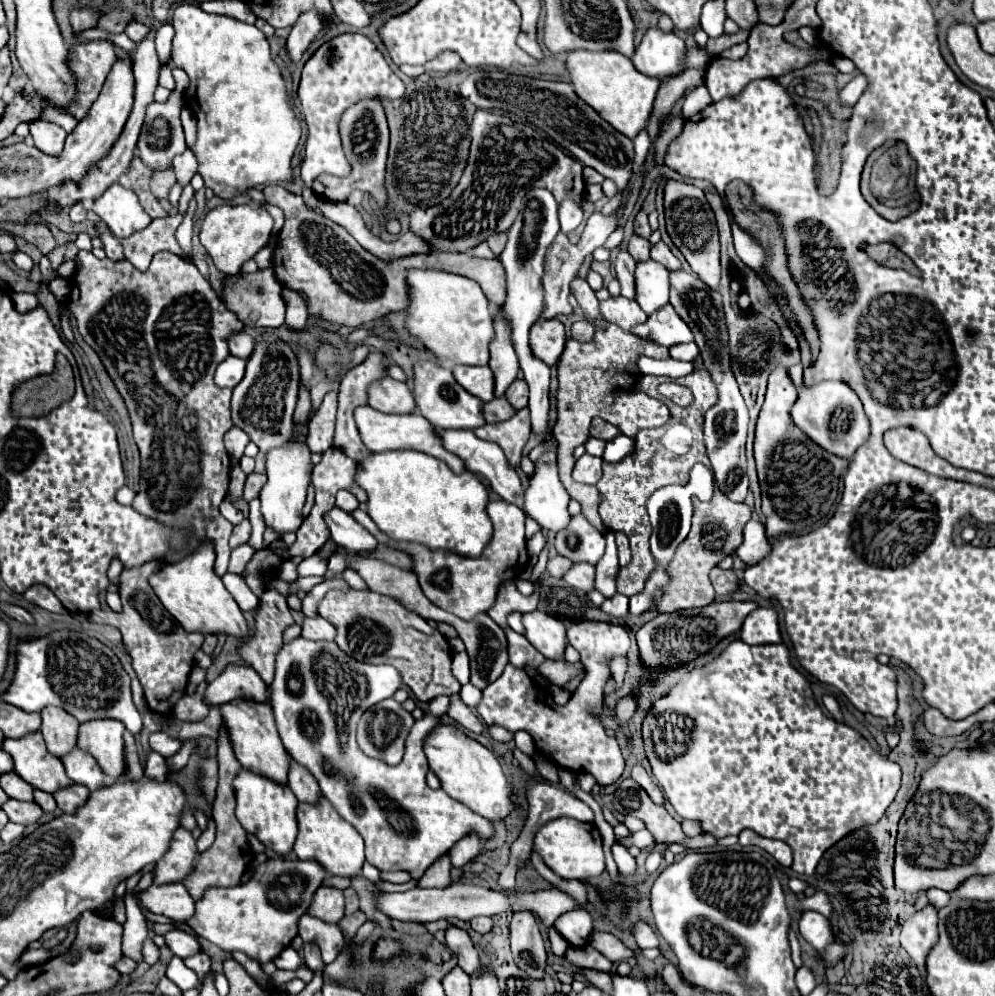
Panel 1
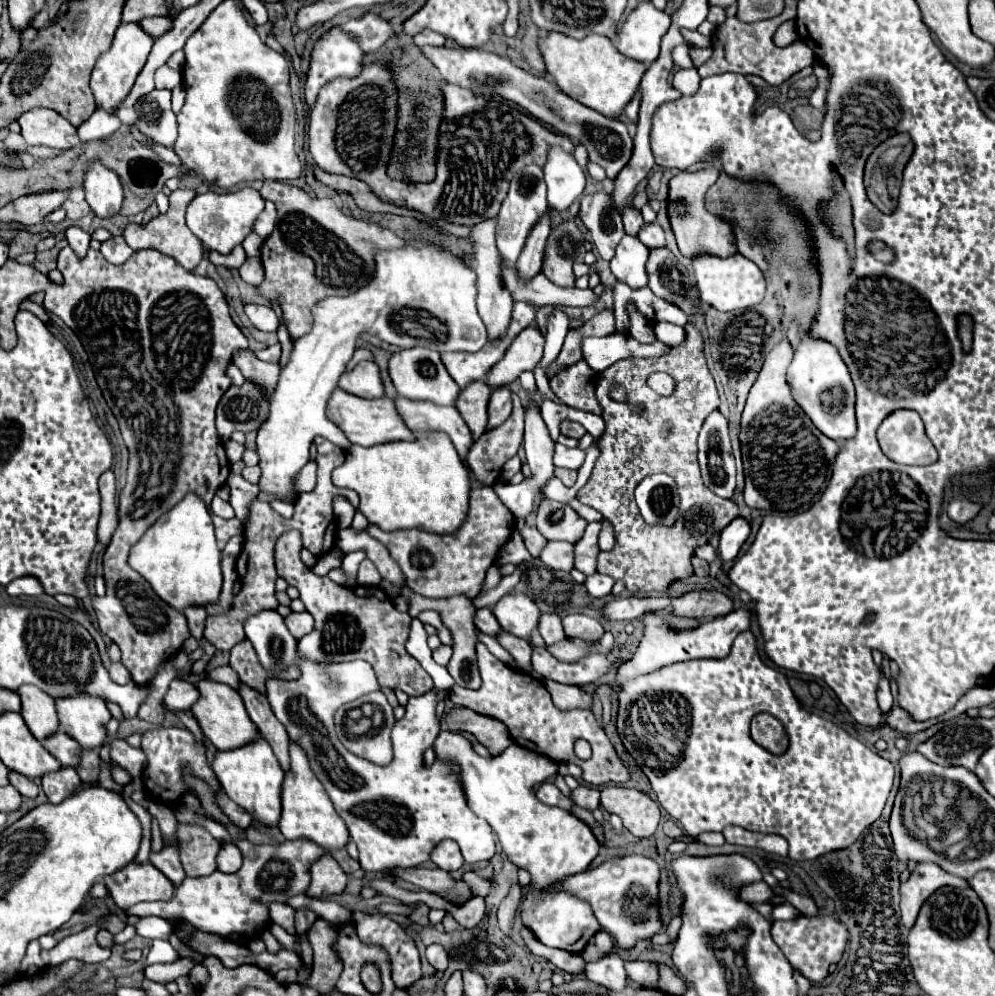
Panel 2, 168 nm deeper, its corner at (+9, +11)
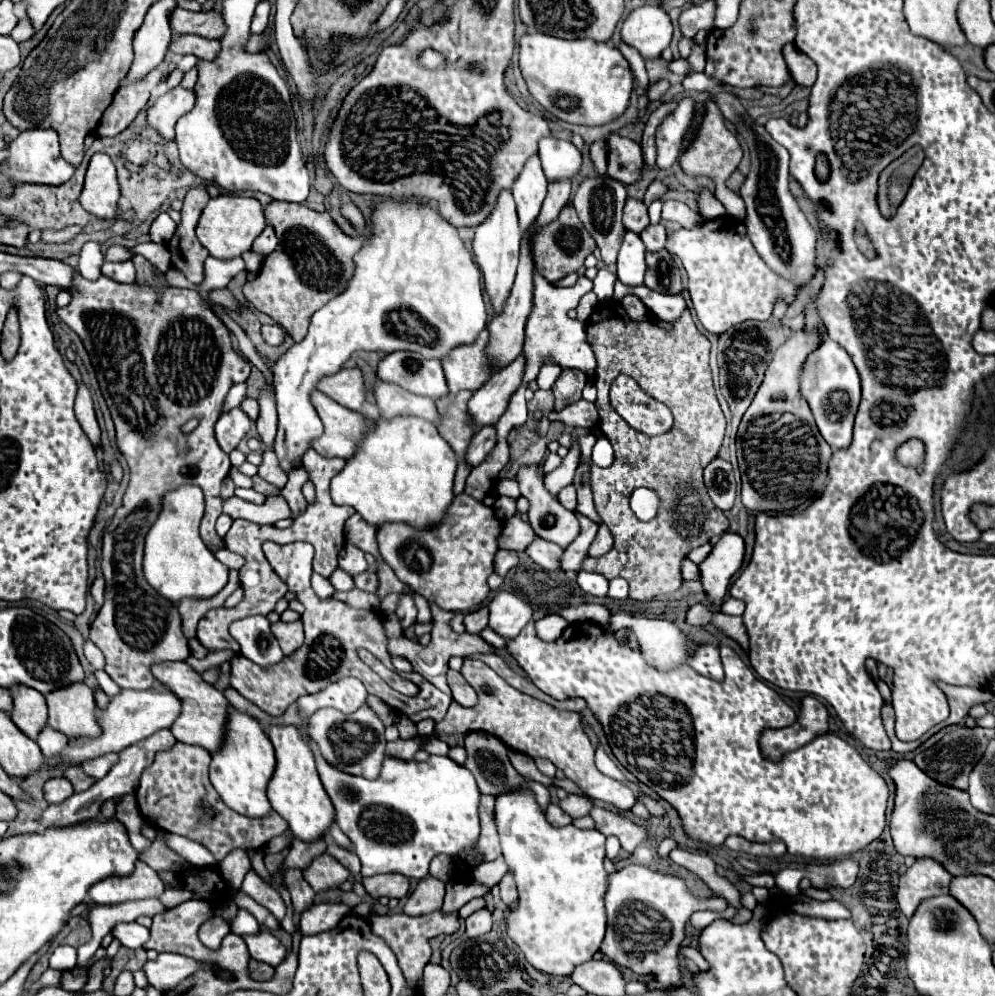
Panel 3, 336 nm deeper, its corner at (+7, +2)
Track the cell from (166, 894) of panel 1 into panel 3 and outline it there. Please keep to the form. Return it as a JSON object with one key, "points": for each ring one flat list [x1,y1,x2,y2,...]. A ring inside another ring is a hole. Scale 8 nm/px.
{"points":[[135,862,135,874,131,878,105,878,91,886,89,896,95,904,115,904,125,900,159,898,165,890,163,880,145,862]]}

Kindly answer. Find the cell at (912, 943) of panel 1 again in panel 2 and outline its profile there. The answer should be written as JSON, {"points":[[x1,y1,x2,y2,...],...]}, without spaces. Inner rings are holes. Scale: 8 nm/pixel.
{"points":[[933,863,917,865,917,869,911,873,909,881,901,885,901,907,899,907,899,911,901,911,901,921,907,929,911,929,913,923,917,921,919,909,925,903,925,899,935,889,939,889,943,885,959,889,970,887,965,879,949,875,943,869,937,869,937,865,933,865]]}

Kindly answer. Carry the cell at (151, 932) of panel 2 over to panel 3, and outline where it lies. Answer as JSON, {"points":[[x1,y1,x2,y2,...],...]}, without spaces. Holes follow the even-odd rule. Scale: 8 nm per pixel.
{"points":[[129,922,129,924,117,924,111,930,113,938,125,946,125,948,141,948,147,940,149,940,149,928,137,924,137,922]]}

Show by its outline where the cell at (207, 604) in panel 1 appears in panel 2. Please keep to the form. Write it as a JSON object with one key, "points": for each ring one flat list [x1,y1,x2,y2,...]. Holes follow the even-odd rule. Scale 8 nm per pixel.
{"points":[[187,495,169,513,161,515,153,527,131,549,129,565,141,573,153,591,173,609,205,607,215,603,221,593,221,553,215,543,213,521,205,503,197,495]]}

